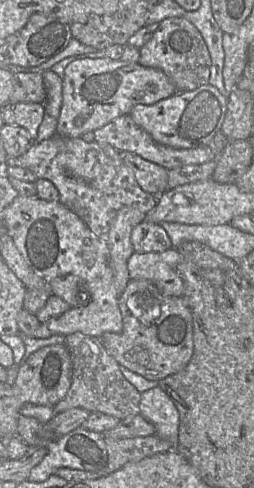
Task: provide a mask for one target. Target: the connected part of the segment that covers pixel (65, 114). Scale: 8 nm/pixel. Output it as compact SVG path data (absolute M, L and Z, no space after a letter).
M107 57L74 61L65 68L63 75L63 98L60 115L57 119L56 134L69 138L80 137L83 133L93 132L115 118L129 114L136 105L153 105L175 93L177 93L176 88L170 79L164 72L156 68Z

